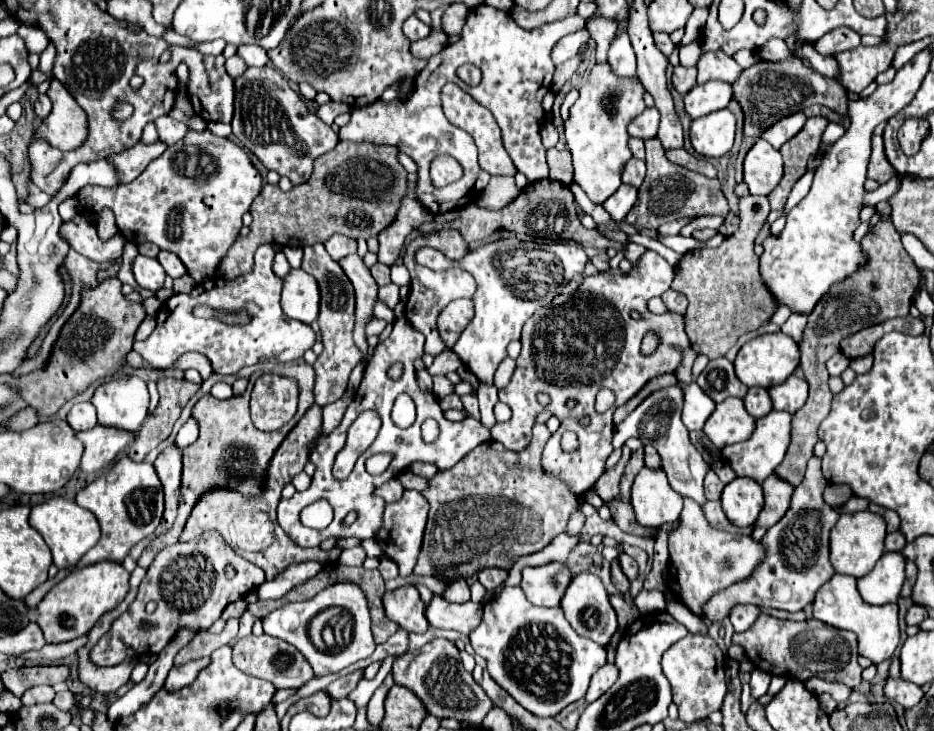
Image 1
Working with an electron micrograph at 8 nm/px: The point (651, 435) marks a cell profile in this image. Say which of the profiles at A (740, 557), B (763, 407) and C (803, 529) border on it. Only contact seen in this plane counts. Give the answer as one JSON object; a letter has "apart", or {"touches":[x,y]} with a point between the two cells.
{"A":{"touches":[693,499]},"B":"apart","C":"apart"}

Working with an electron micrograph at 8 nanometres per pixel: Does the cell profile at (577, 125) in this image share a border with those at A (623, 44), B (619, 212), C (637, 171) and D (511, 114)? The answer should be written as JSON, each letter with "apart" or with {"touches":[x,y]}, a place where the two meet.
{"A":{"touches":[618,74]},"B":{"touches":[611,195]},"C":{"touches":[623,169]},"D":"apart"}

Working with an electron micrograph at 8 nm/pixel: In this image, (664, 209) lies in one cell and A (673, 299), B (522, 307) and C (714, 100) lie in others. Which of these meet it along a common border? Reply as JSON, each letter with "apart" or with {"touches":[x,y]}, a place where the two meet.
{"A":"apart","B":"apart","C":"apart"}

